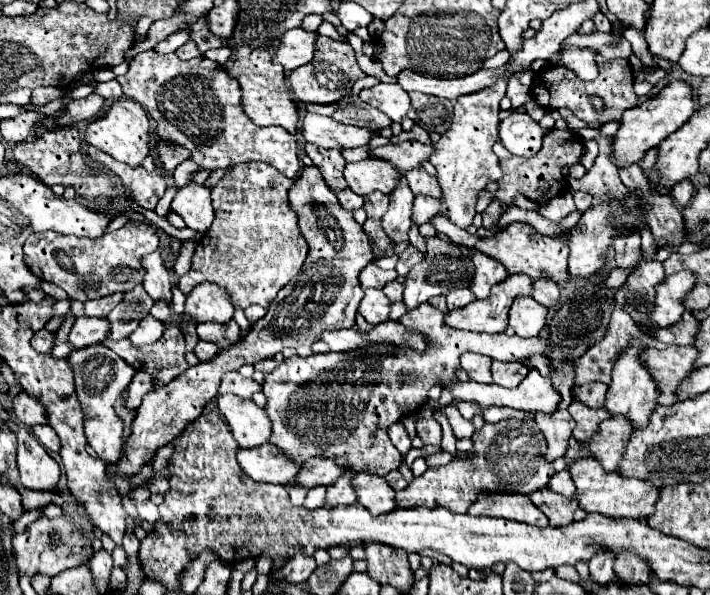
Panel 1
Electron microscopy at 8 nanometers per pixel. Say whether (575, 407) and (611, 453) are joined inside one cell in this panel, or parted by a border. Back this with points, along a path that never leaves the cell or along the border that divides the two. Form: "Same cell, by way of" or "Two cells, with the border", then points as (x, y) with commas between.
Two cells, with the border (579, 441), (587, 440), (590, 436), (593, 436), (596, 430), (598, 430), (598, 426), (604, 420), (611, 417)

